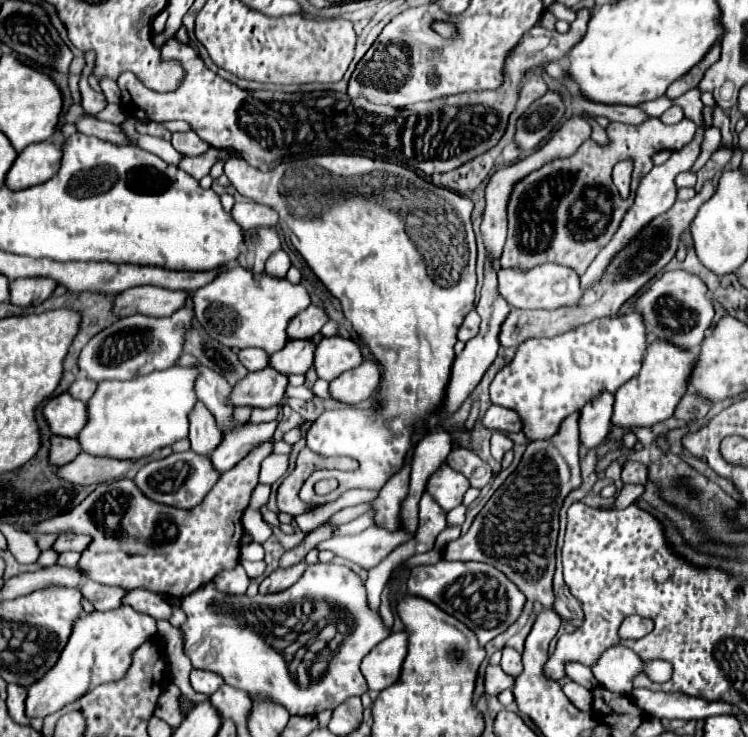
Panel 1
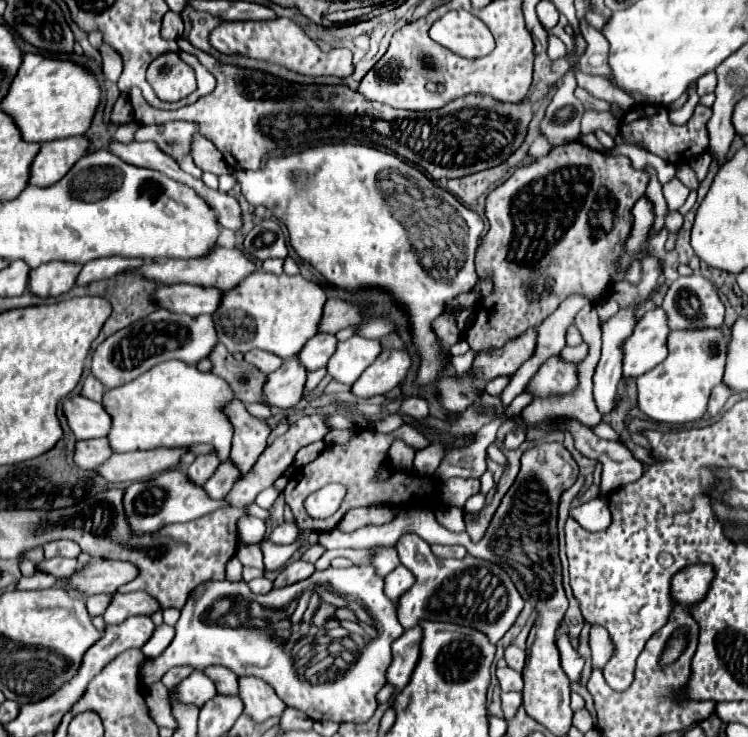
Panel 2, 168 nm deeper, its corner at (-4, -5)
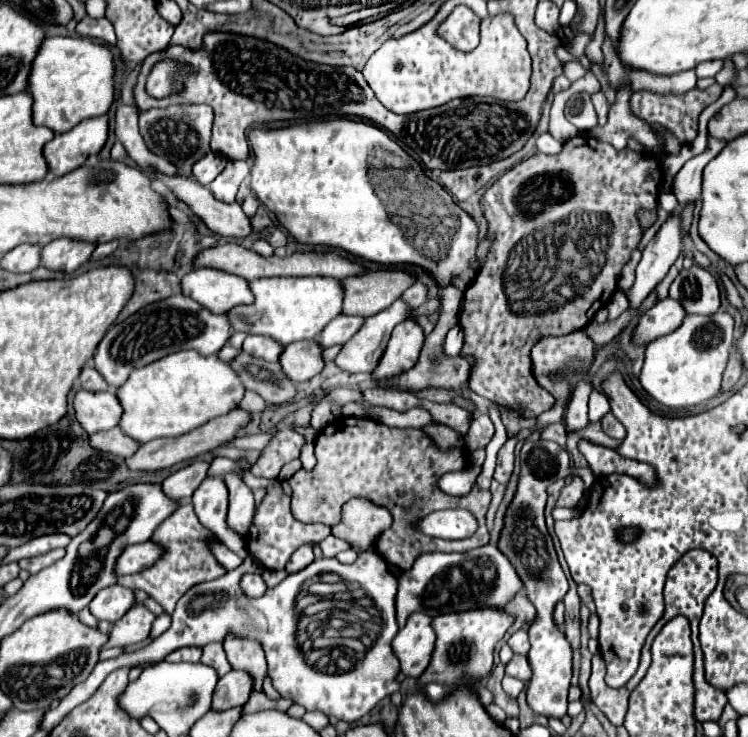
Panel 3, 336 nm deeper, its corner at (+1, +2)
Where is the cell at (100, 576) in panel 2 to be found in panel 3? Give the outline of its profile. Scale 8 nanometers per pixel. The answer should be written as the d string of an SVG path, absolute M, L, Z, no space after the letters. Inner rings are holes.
M145 541L141 545L129 545L117 559L117 577L139 573L147 567L151 567L159 557L163 549L151 541Z

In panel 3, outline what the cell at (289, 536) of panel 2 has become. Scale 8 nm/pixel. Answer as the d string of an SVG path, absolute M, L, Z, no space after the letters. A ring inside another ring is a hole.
M277 483L273 487L269 487L265 501L259 505L259 521L253 521L253 525L249 529L247 547L249 547L251 557L259 559L267 569L283 569L297 547L301 547L305 543L319 543L329 533L331 533L331 529L327 525L321 525L321 523L305 525L305 523L297 521L291 513L289 497L283 493L281 483Z

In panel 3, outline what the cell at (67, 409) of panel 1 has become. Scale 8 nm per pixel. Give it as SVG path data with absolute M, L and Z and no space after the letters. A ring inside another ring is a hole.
M77 391L75 401L75 419L85 427L85 431L91 435L95 431L113 429L119 423L121 417L121 405L113 391Z

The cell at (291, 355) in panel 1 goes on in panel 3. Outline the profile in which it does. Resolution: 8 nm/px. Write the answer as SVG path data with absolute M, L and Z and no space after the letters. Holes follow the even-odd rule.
M339 315L337 319L333 319L325 331L321 331L321 335L317 337L317 343L321 343L323 349L333 347L333 345L343 345L345 341L349 341L353 337L353 333L363 325L363 317L347 317L347 315Z

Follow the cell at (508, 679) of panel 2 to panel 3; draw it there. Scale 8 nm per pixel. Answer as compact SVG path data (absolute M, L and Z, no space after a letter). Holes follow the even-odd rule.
M513 655L513 659L505 665L505 675L511 675L511 677L521 679L521 681L529 681L531 679L531 669L529 669L527 657Z

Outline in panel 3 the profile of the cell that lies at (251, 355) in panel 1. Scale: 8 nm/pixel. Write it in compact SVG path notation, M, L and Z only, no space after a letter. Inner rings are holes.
M249 335L243 341L243 351L253 357L265 359L265 361L277 361L283 351L283 345L279 345L277 341L269 339L269 337L263 337L263 335Z

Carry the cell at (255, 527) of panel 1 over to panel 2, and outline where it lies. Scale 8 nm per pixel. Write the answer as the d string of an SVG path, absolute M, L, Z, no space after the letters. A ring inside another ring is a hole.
M244 516L240 518L238 522L238 538L240 540L264 540L264 534L266 533L266 524L258 518L252 518L252 516Z

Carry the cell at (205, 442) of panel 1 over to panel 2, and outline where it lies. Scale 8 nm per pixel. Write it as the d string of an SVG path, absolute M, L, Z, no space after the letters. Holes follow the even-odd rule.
M206 454L206 456L196 456L194 464L186 470L186 476L192 484L196 486L204 486L206 480L214 474L214 470L218 468L218 456L214 454Z

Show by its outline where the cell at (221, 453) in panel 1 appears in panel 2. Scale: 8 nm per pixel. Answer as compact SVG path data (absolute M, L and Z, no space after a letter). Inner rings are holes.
M228 460L226 464L220 464L220 468L210 478L210 482L206 482L204 492L212 500L224 500L226 494L232 490L236 478L238 478L238 470L234 470L234 466L230 466L230 460Z

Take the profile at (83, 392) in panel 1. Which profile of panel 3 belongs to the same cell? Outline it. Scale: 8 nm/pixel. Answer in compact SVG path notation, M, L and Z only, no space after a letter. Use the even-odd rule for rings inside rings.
M85 367L81 371L79 379L81 379L81 387L87 389L87 391L105 391L105 389L109 389L105 379L93 367Z

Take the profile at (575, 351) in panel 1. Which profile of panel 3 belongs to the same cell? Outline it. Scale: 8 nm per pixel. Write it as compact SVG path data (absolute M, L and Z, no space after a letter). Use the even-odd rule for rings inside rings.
M661 299L657 301L647 313L641 315L637 327L633 329L633 345L649 345L653 339L675 331L685 317L681 303L675 299Z

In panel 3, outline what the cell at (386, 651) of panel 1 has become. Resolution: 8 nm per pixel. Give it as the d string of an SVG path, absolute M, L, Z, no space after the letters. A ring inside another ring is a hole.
M413 613L393 639L393 653L401 663L401 673L407 677L419 677L429 665L433 643L435 631L431 629L431 617L425 613Z

